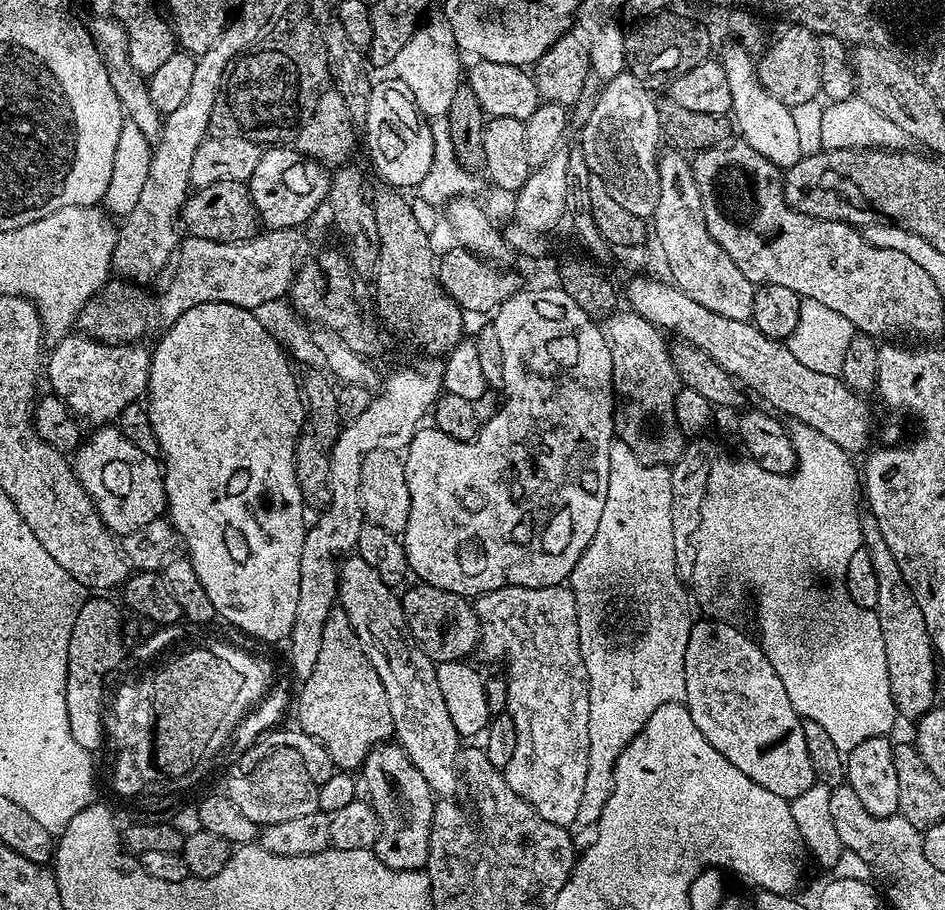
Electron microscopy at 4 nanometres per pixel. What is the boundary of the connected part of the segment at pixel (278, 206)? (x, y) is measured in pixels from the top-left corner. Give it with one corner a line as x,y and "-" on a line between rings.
272,146
267,150
261,151
260,160
254,166
254,174
249,180
246,182
247,191
250,193
250,204
254,209
255,215
258,217
258,220
261,220
262,223
265,224
265,229
275,230
278,228
295,228
299,229
301,227
300,224
304,224
308,219
311,218
312,215
316,212
316,207
323,205
325,203
326,197
328,195
329,185
326,183
326,176
324,180
324,172
325,169
321,167
319,163
317,163
313,159
308,159
307,156
304,156
303,153
297,151
295,147
291,146

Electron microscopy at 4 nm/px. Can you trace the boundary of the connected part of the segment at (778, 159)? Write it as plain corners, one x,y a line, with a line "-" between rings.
735,50
728,57
723,57
722,63
732,95
731,115
736,116
736,124
744,131
743,143
749,144
762,158
766,158
781,170
794,166
801,158
797,127
791,117
792,109
787,104
778,102
760,85
756,77
756,60
743,50

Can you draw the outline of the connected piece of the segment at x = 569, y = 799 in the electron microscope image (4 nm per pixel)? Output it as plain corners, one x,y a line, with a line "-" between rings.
509,584
503,588
496,588
493,592
485,592
475,597
474,607
476,617
480,621
479,639
483,643
484,641
488,643
488,648
494,655
504,656
505,662
508,663
508,704
506,704
506,711
514,718
514,726
518,730
518,746
516,747
515,761
503,769
504,777
508,780
510,790
514,790
514,794
518,794
530,806
534,806
534,810
538,810
538,814
542,814
542,818
546,818
546,822
554,822
559,828
568,828
579,818
580,807
584,804
584,791
588,788
588,751
590,751
588,721
582,715
582,705
586,700
584,693
586,673
584,671
582,650
580,649
576,596
573,594
571,587
564,584
555,584
545,588
523,588
522,586

